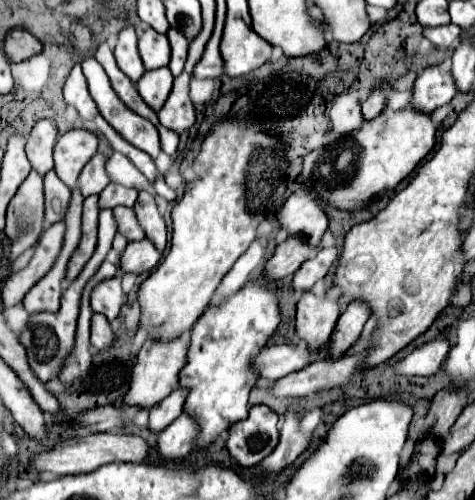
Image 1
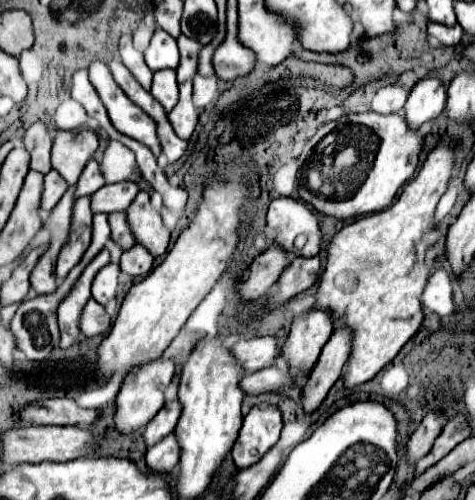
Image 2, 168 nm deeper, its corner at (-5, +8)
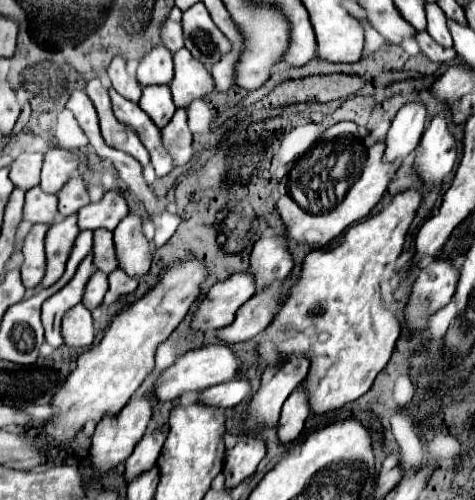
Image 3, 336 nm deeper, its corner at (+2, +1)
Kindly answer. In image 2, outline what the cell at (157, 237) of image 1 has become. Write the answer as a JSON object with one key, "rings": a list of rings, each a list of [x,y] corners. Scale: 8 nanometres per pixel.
{"rings":[[[139,191],[135,201],[127,209],[127,217],[129,225],[133,225],[137,243],[145,245],[155,257],[167,251],[169,229],[165,227],[161,215],[151,207],[147,191]]]}

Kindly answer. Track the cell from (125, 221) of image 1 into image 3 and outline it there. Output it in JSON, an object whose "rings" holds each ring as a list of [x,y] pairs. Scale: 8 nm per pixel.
{"rings":[[[106,230],[94,232],[92,254],[94,254],[94,266],[98,270],[102,270],[104,274],[110,274],[112,270],[116,270],[116,252],[112,244],[112,232],[106,232]]]}

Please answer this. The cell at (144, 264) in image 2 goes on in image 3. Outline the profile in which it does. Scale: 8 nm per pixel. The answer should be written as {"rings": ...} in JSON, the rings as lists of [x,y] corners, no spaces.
{"rings":[[[114,270],[112,274],[108,274],[108,284],[110,284],[112,292],[116,292],[118,296],[124,296],[124,294],[130,294],[136,290],[138,280],[126,276],[122,270]]]}

